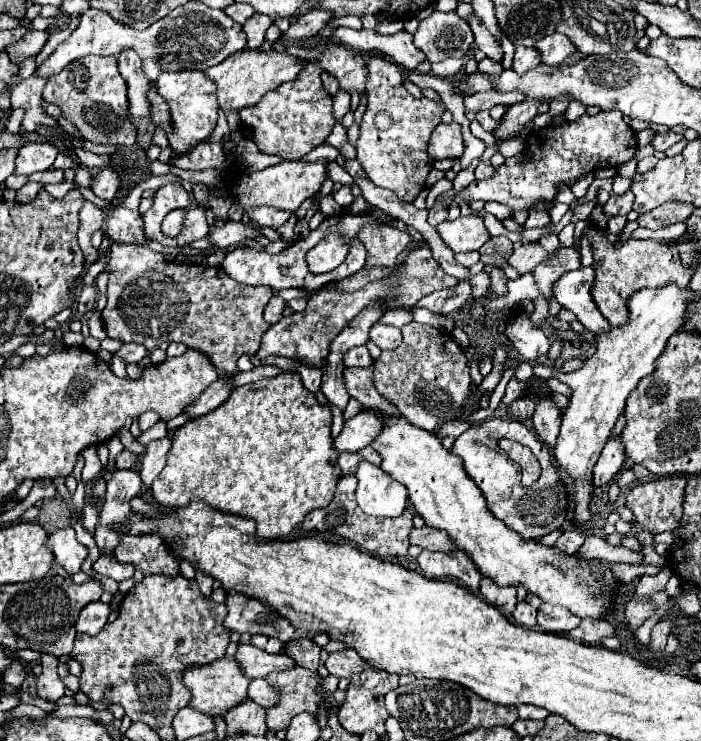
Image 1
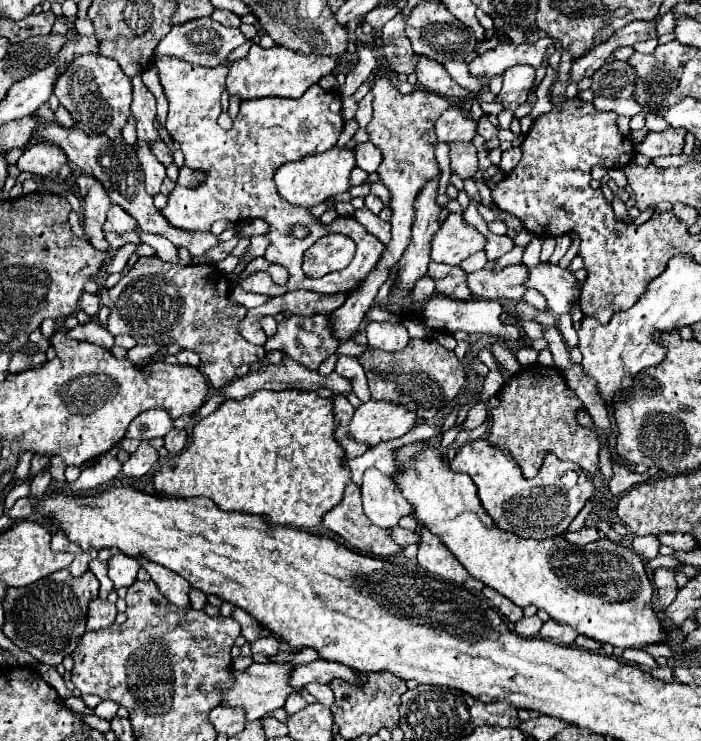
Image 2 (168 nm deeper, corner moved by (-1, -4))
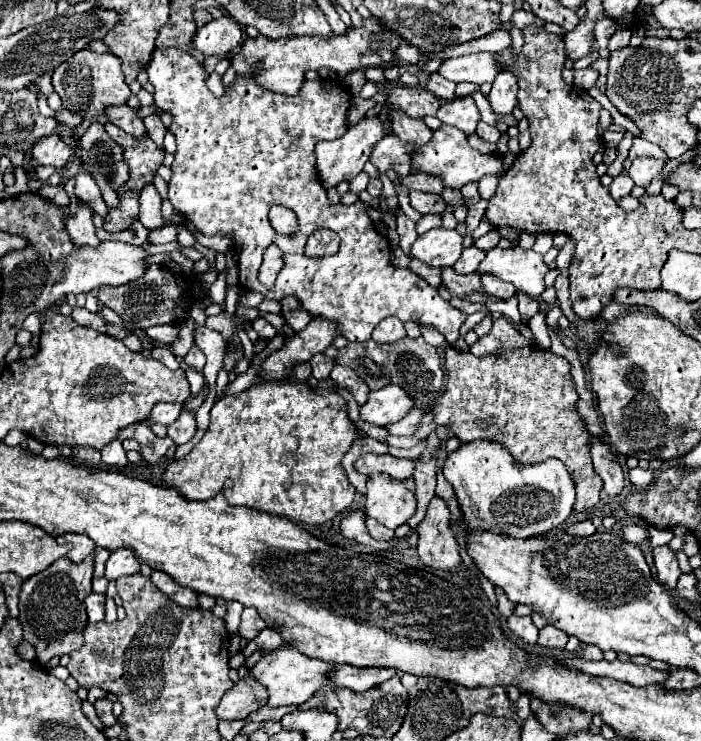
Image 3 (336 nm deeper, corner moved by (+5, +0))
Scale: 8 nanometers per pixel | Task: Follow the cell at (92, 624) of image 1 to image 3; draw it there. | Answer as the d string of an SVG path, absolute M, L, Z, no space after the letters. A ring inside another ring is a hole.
M91 592L85 598L85 606L87 606L87 614L89 614L89 622L101 622L105 618L105 594L95 594Z

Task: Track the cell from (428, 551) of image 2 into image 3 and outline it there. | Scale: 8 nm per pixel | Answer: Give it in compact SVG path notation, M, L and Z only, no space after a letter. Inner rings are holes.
M441 498L429 502L423 522L417 526L419 558L435 570L451 570L461 564L457 540L449 528L449 508Z

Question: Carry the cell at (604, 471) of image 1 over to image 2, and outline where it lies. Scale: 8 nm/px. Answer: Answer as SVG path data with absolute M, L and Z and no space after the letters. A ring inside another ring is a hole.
M479 438L463 444L449 466L471 476L485 512L505 532L513 532L521 538L559 536L567 530L585 502L595 494L593 480L577 464L559 460L555 454L545 454L541 472L531 480L523 478L521 468L509 458L507 450L501 458L503 460L495 460L495 446L489 440Z

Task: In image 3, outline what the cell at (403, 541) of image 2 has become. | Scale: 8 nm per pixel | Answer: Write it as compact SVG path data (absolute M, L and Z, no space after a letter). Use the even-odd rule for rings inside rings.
M367 518L367 530L375 540L391 540L395 534L393 530L385 528L383 524L379 524L375 518Z

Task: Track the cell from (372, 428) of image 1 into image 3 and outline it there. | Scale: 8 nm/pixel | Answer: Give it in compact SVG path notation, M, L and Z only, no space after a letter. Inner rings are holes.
M389 384L369 394L367 404L361 406L361 418L365 422L385 426L401 420L409 412L409 408L413 408L413 400L409 398L409 394L401 386Z

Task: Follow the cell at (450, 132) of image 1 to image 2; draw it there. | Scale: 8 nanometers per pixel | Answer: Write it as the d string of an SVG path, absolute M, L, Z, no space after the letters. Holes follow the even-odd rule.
M451 106L435 122L435 134L439 142L471 142L477 134L477 124L471 118L465 118L461 108Z

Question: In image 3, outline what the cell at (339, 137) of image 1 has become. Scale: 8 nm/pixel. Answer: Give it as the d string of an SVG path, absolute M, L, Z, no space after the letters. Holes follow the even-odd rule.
M385 136L375 148L371 162L379 168L379 172L393 170L397 176L409 174L409 158L413 154L413 144L399 140L399 136Z

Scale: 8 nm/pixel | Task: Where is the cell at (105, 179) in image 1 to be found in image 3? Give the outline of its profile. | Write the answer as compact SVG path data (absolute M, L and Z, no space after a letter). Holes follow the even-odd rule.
M87 204L79 206L73 216L67 218L67 232L75 246L97 246L99 238L95 236L95 226L91 220L91 208Z

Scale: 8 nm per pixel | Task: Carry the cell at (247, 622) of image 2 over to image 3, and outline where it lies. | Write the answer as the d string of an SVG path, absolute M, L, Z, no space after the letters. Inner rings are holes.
M245 608L243 616L241 616L241 626L239 626L239 634L245 640L253 640L263 628L265 628L265 620L257 614L257 610L253 608Z

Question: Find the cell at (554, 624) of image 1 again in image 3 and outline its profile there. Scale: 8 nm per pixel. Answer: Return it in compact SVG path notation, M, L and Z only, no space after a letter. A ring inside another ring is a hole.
M545 626L543 630L539 630L539 646L543 648L557 648L557 650L563 650L565 644L567 644L567 634L557 630L555 626Z

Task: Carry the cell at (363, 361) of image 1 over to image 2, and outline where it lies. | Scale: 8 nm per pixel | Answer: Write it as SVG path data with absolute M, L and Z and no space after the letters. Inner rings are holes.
M339 356L339 358L337 358L337 364L335 364L335 372L351 380L353 392L359 396L361 402L365 402L365 400L371 398L369 388L367 388L365 370L363 370L359 358L355 358L355 356Z

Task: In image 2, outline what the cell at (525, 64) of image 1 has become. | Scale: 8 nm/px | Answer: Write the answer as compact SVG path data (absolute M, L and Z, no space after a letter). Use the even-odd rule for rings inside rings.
M511 66L503 74L503 88L499 92L501 104L507 110L517 110L521 104L527 102L527 94L535 82L535 68L533 66Z

